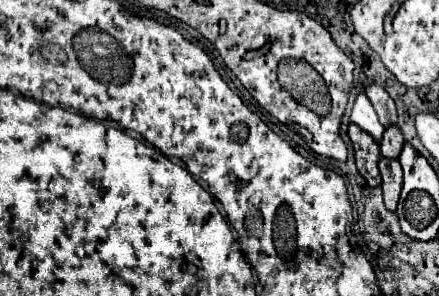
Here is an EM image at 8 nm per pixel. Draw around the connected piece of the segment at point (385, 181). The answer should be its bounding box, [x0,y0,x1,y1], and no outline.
[380,160,402,212]

